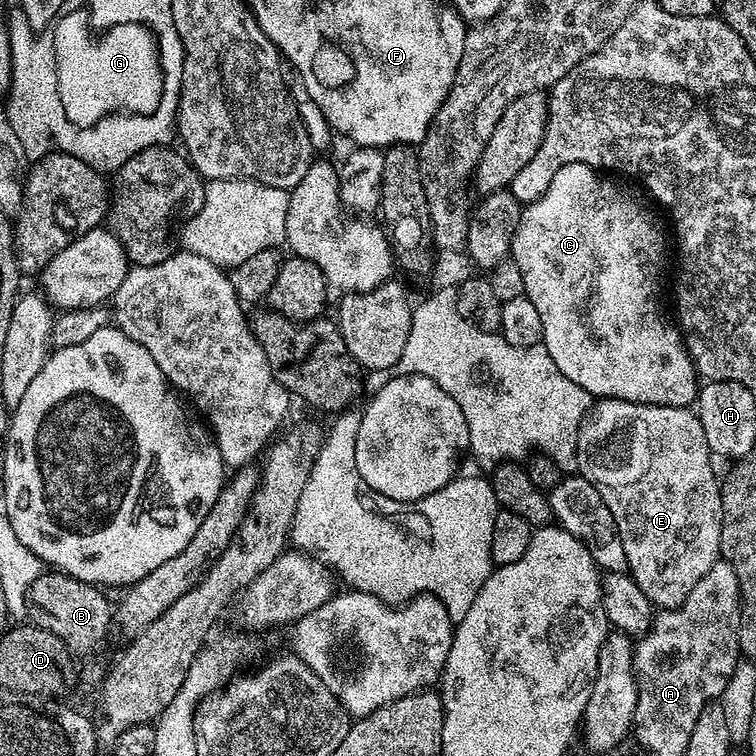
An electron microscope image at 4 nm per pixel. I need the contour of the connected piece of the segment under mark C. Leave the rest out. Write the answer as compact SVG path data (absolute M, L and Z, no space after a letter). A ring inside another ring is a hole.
M571 164L562 166L558 174L550 182L546 194L532 204L523 205L523 212L512 235L510 260L516 265L516 270L524 282L523 295L534 302L538 315L542 318L544 331L543 346L553 358L554 363L572 382L576 382L582 390L586 390L592 398L607 398L609 400L629 400L635 404L657 404L658 406L674 406L687 408L697 399L698 373L692 364L692 356L684 345L684 337L673 317L664 309L664 271L668 268L668 244L670 248L670 232L660 221L657 209L643 195L639 196L632 188L627 188L619 179L608 174L601 174L588 164Z

